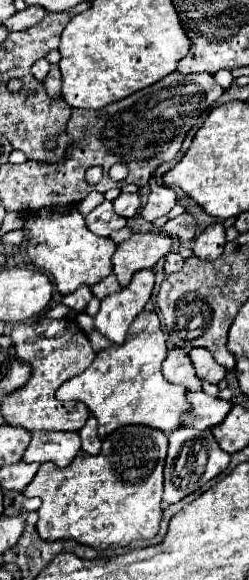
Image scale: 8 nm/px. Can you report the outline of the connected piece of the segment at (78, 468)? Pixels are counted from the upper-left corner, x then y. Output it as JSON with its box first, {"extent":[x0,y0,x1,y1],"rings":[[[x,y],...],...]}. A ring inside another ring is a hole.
{"extent":[23,426,167,550],"rings":[[[123,426],[103,440],[103,448],[97,456],[79,452],[75,462],[67,470],[59,470],[45,462],[31,486],[23,492],[33,498],[39,496],[43,506],[39,508],[39,522],[35,526],[37,534],[45,542],[55,540],[75,540],[83,546],[95,550],[107,550],[111,546],[129,546],[135,540],[153,540],[159,532],[159,522],[163,518],[161,496],[163,496],[163,464],[167,456],[167,436],[149,426]]]}

